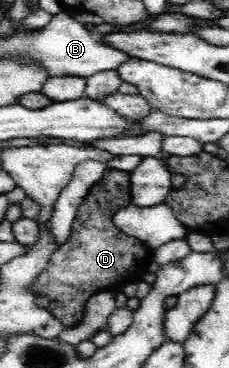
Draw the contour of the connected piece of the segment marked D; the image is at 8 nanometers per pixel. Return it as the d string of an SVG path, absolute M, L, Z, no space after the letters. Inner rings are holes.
M106 168L104 175L84 197L84 203L80 203L68 241L52 252L44 271L30 287L30 292L48 297L47 310L65 328L80 325L85 305L95 293L115 291L127 280L138 278L138 263L143 258L136 255L152 257L152 251L146 245L130 245L113 223L113 215L124 206L131 205L128 179L129 172Z

